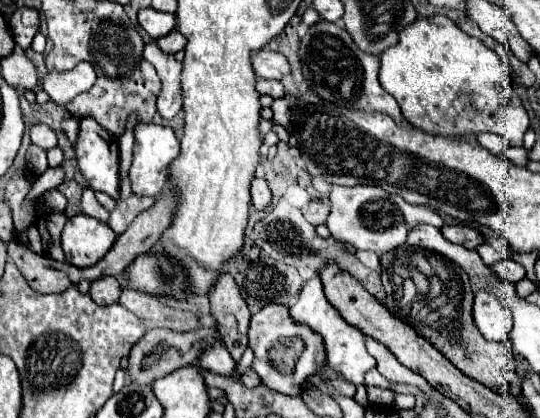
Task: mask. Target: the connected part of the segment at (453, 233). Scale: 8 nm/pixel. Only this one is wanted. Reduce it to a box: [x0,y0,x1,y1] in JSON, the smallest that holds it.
[441,226,483,248]

